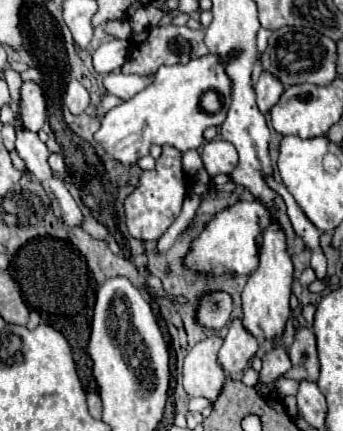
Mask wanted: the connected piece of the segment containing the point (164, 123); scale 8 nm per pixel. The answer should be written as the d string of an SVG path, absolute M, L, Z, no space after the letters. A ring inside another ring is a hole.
M232 51L226 57L208 53L190 59L186 65L176 63L160 67L150 87L104 115L96 141L108 151L108 155L114 155L116 161L126 165L134 165L138 157L148 155L150 145L172 145L182 153L198 149L204 141L204 129L212 125L218 127L226 119L226 111L232 103L232 81L226 73L226 63L230 63L238 53L240 51ZM210 89L218 93L222 103L222 109L216 113L206 113L200 103L202 95Z

